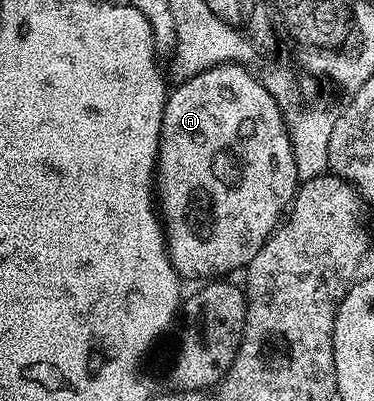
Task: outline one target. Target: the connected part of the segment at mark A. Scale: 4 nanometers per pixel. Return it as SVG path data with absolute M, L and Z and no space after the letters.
M224 62L218 66L207 68L195 76L178 81L177 87L168 91L163 108L163 120L159 132L159 148L157 149L157 173L155 175L155 202L159 207L159 217L165 231L165 248L173 265L173 271L182 279L201 278L197 280L213 280L218 276L229 276L232 270L244 271L255 252L263 248L273 229L282 221L287 207L297 193L299 179L295 168L295 156L291 152L291 140L285 127L285 115L281 113L275 96L266 88L264 81L257 78L244 65L236 62Z

